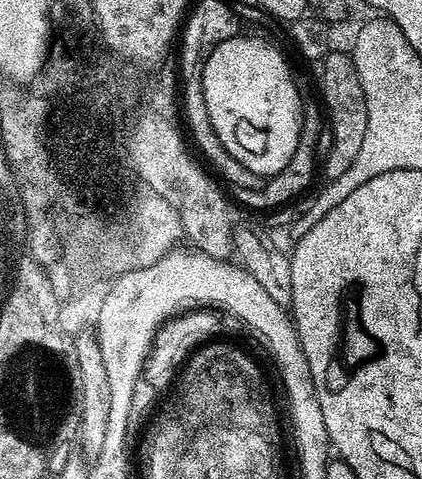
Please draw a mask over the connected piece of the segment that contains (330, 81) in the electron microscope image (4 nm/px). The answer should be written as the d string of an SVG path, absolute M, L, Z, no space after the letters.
M336 49L330 50L326 57L320 60L321 67L321 95L325 98L324 110L327 117L334 124L337 131L336 142L333 146L333 153L330 156L329 164L323 168L323 175L329 181L336 181L351 169L359 148L363 145L363 137L367 137L367 101L363 93L363 85L357 76L357 70L353 64L352 54Z

